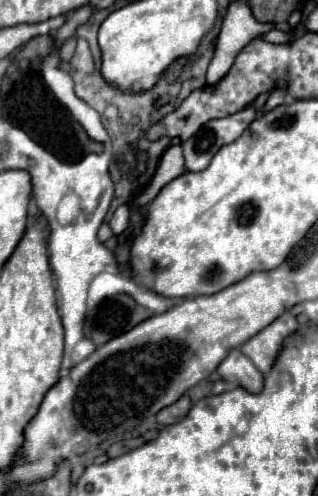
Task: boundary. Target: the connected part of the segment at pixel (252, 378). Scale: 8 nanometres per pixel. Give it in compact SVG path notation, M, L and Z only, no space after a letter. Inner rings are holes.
M233 349L225 357L225 361L217 367L217 373L227 383L243 387L249 393L259 393L263 389L263 373L239 349Z

